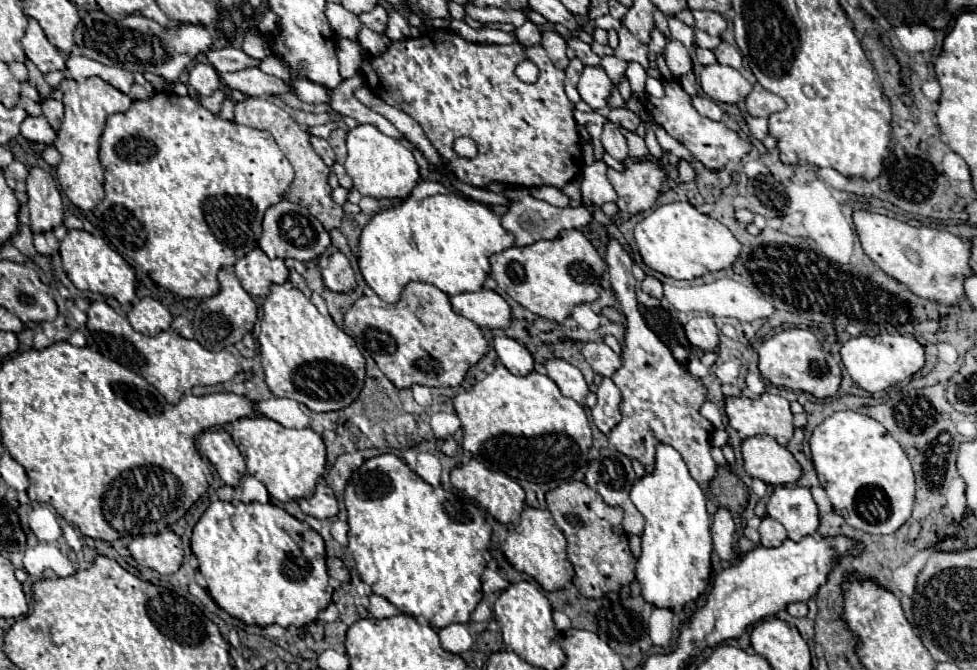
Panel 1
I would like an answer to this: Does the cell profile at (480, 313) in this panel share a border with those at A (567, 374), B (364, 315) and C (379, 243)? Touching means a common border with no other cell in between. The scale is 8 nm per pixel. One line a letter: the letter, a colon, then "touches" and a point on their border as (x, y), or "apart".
A: apart
B: touches (463, 315)
C: touches (468, 291)

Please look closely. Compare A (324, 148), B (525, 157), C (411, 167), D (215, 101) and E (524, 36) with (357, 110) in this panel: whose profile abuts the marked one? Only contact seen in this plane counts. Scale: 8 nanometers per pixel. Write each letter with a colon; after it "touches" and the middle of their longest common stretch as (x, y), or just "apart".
A: apart
B: touches (364, 78)
C: touches (378, 129)
D: apart
E: apart

